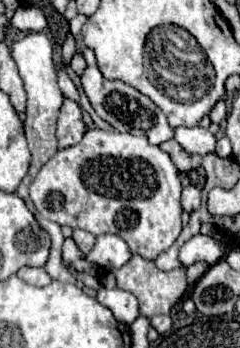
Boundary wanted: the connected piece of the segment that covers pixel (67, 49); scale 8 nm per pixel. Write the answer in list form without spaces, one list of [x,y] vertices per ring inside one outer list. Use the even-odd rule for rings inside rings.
[[[69,33],[67,35],[67,39],[63,41],[63,69],[67,69],[69,67],[69,61],[73,59],[73,55],[77,53],[77,49],[75,49],[75,39],[73,39],[73,35]]]

